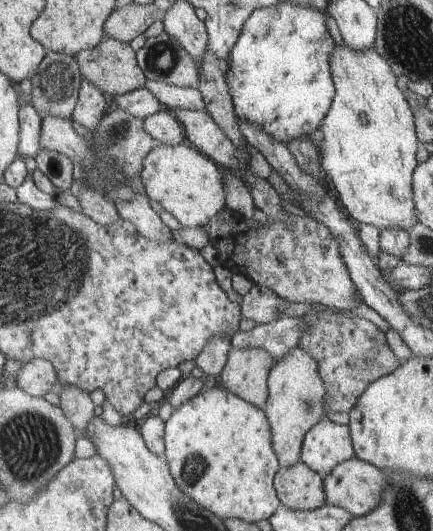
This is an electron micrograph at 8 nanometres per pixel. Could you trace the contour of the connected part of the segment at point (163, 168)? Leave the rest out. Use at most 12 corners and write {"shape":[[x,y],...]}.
{"shape":[[185,141],[157,145],[141,179],[175,225],[226,208],[218,163]]}

